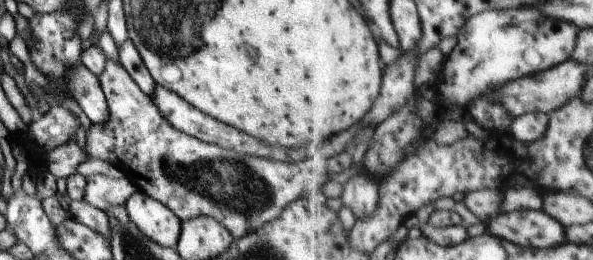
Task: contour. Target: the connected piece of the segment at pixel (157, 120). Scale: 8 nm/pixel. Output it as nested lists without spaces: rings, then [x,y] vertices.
[[[106,56],[106,66],[98,80],[108,103],[109,116],[104,124],[91,124],[86,130],[87,152],[92,159],[100,158],[119,168],[140,191],[162,202],[182,222],[198,218],[198,215],[214,218],[236,240],[276,220],[286,206],[302,196],[303,189],[307,187],[310,175],[301,165],[290,166],[270,158],[238,154],[230,148],[202,142],[166,122],[153,99],[140,90],[120,62],[114,62]]]

